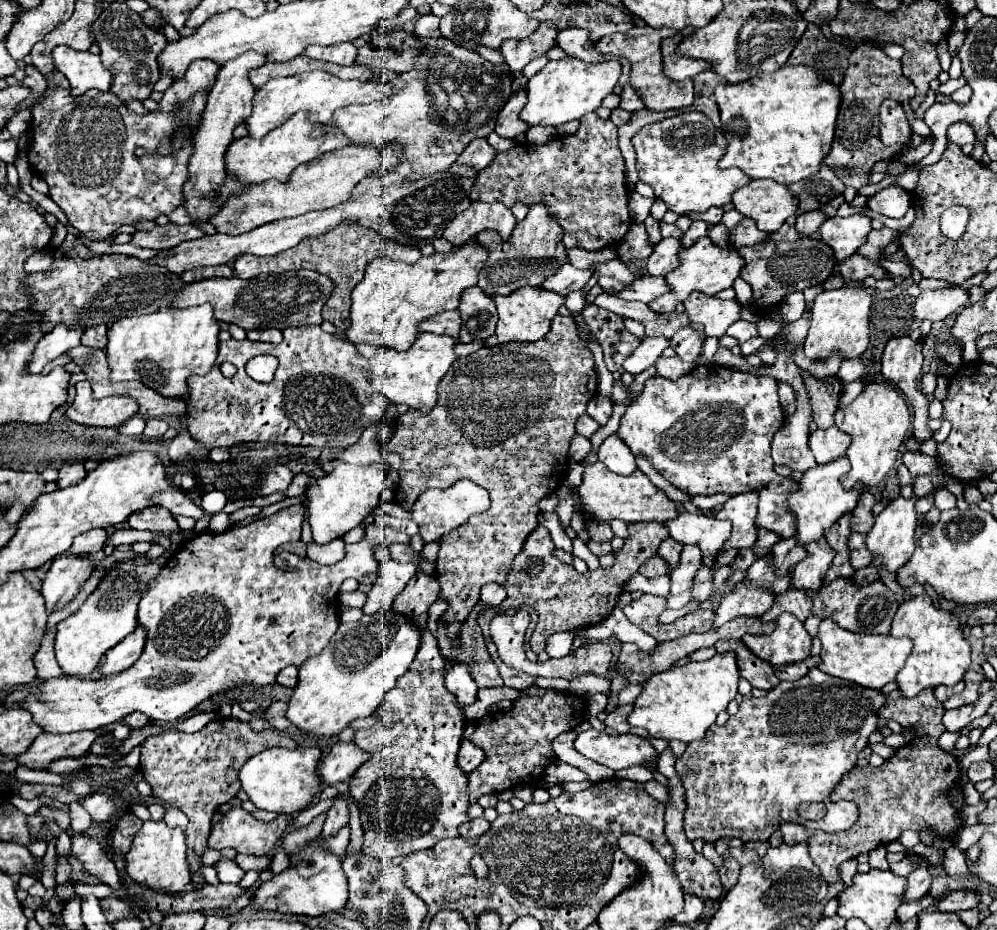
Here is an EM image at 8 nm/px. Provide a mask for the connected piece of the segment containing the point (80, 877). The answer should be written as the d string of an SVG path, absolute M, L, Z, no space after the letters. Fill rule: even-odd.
M70 856L70 864L72 864L72 882L86 882L86 884L100 884L96 878L92 878L92 876L88 876L88 874L84 874L82 872L82 864L74 858L74 856Z

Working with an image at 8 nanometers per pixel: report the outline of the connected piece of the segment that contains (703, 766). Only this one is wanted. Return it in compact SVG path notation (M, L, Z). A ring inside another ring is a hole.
M812 668L812 672L808 672L808 676L804 676L804 680L796 680L794 684L784 684L780 682L776 688L772 688L764 698L744 698L742 704L740 704L740 710L730 716L730 720L724 724L724 726L718 726L718 724L712 724L712 728L708 728L704 740L698 740L698 742L692 742L688 744L686 752L682 758L676 760L676 772L680 774L680 780L686 788L686 802L688 802L688 808L684 812L684 832L688 836L690 842L694 840L704 840L704 842L716 842L716 840L722 840L722 838L740 838L742 842L754 842L754 840L762 840L766 842L770 838L772 832L776 832L780 828L782 822L796 822L796 824L802 824L806 828L812 828L812 830L824 830L824 832L842 832L842 830L848 830L850 826L856 824L858 820L859 810L857 805L852 801L840 800L832 802L833 806L828 806L828 814L822 818L822 820L804 820L798 816L796 808L804 802L824 802L828 804L830 802L830 792L832 788L842 780L842 776L846 772L850 772L850 768L856 764L856 756L862 752L862 748L868 744L868 736L872 732L878 730L878 710L880 706L886 702L886 696L880 692L880 690L870 690L870 688L860 688L852 682L846 682L846 680L840 680L840 678L834 678L834 676L828 676L824 672L820 672L818 668Z

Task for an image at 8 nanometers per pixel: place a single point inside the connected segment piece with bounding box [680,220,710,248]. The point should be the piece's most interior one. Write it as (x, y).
(698, 229)

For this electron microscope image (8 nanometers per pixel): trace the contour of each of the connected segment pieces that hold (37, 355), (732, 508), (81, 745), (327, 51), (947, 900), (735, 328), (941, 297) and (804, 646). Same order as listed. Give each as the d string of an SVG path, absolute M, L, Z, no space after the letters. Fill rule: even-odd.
M56 326L50 334L46 334L40 344L36 344L36 352L32 352L32 360L28 362L28 372L40 372L48 362L68 352L70 348L80 344L80 328L68 330L66 326Z
M756 492L732 496L724 502L722 510L714 516L714 518L732 522L732 534L724 542L724 550L750 548L756 542L756 526L754 526L756 506L758 506Z
M84 730L84 732L72 732L72 734L48 734L42 732L34 744L16 758L18 764L28 766L32 770L44 770L50 762L64 758L64 756L82 756L88 752L92 742L102 734L100 730Z
M342 42L342 44L332 44L332 46L310 44L304 54L316 60L334 62L340 66L352 66L356 60L356 46L352 42Z
M956 890L942 896L942 900L936 904L936 910L940 912L960 912L970 910L980 904L980 894L976 890Z
M736 320L736 324L732 324L726 332L728 336L734 336L740 340L740 344L744 344L746 340L758 336L758 330L756 330L756 324L752 322L746 322L746 320Z
M962 288L924 290L914 302L914 316L918 320L940 322L950 314L958 312L966 300L968 300L968 292Z
M780 614L776 628L768 636L744 636L744 646L760 660L776 664L792 664L810 656L810 634L804 624L792 614Z

